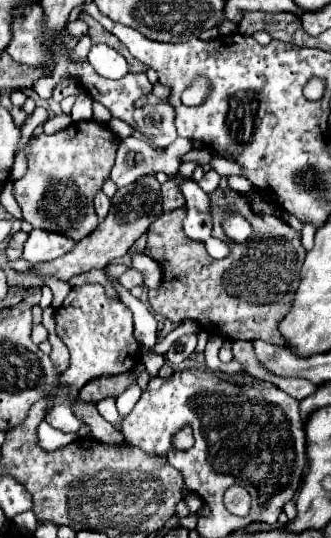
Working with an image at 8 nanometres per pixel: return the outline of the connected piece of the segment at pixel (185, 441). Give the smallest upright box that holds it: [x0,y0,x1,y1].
[172,427,194,449]

